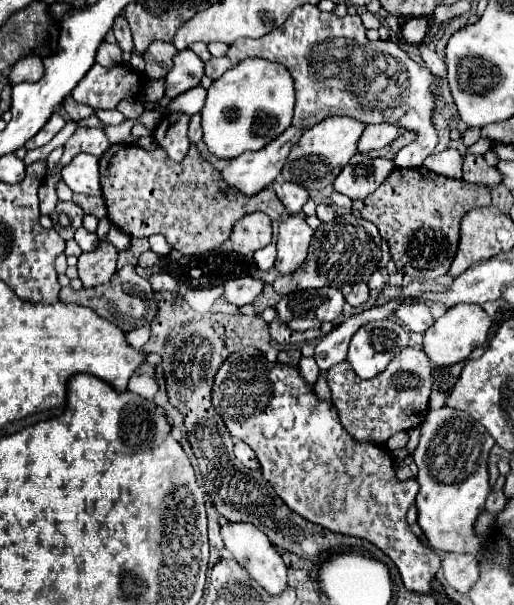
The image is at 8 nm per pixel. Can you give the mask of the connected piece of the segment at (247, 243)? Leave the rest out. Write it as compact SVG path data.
M250 213L236 221L232 235L232 249L240 255L254 253L272 241L272 221L264 213Z

